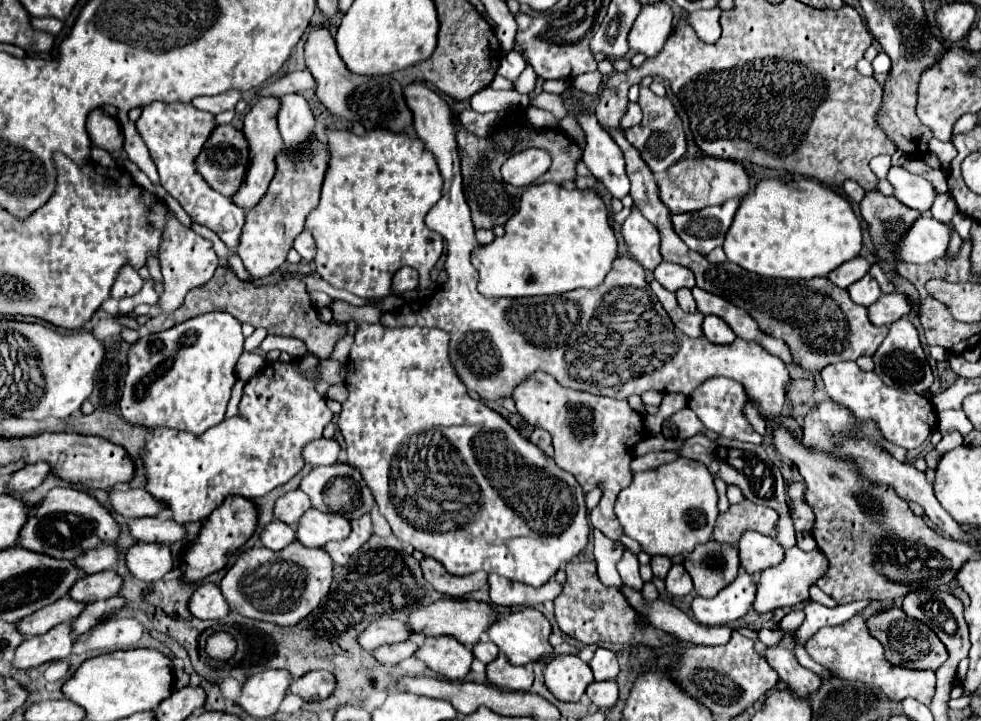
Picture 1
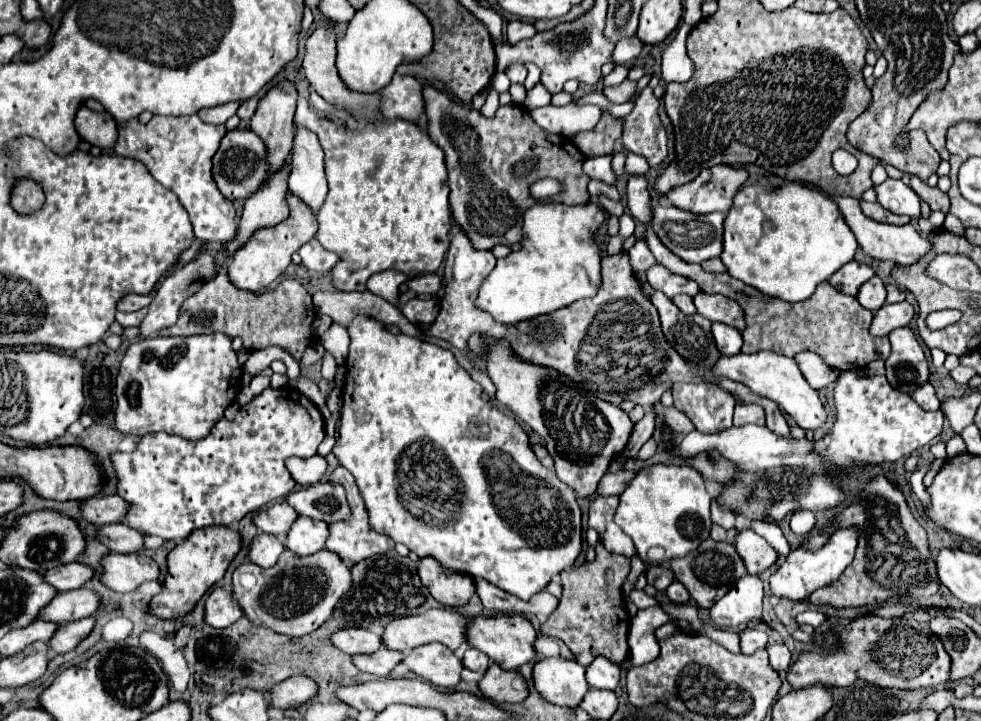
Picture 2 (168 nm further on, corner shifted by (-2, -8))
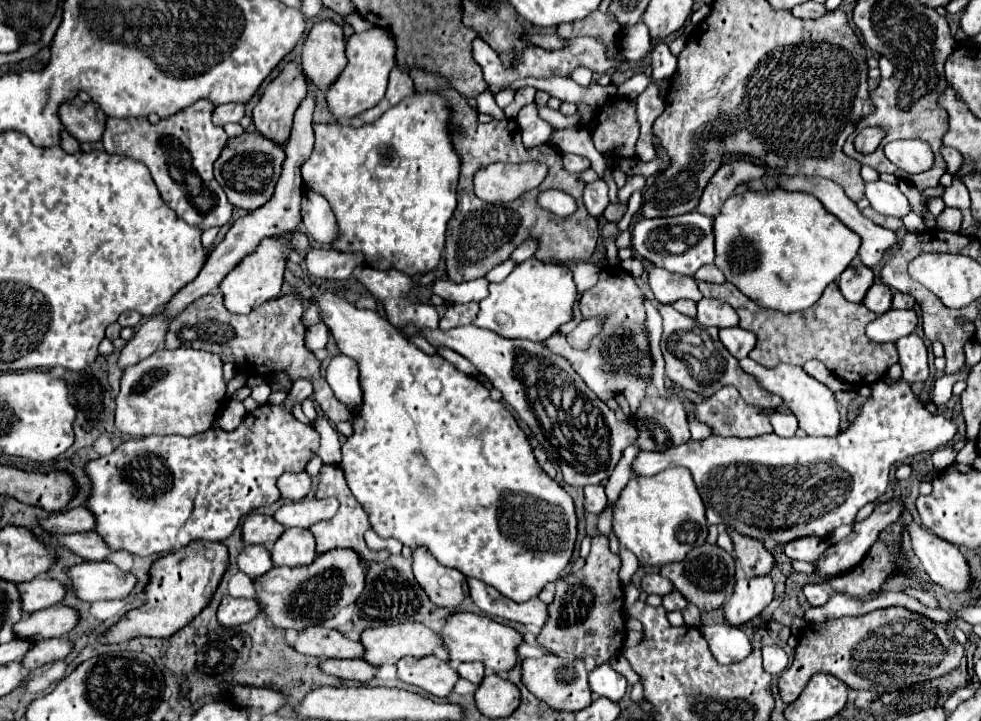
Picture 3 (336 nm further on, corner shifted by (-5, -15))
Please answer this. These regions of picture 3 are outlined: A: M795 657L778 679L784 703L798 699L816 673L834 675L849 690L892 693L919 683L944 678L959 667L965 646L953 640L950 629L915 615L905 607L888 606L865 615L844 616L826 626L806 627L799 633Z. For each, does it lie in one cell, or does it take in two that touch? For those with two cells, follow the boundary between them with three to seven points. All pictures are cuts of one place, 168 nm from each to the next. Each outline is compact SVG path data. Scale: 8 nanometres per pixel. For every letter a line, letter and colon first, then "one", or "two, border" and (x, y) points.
A: one

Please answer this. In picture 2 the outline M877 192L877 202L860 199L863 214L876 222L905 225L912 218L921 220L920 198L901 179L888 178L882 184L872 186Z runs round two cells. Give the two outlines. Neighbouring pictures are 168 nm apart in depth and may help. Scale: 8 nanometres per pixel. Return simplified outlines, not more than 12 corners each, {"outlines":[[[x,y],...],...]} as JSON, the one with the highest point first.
{"outlines":[[[901,179],[872,186],[892,214],[921,220],[920,198]],[[860,199],[863,214],[876,222],[905,225],[909,216],[892,214],[881,204]]]}

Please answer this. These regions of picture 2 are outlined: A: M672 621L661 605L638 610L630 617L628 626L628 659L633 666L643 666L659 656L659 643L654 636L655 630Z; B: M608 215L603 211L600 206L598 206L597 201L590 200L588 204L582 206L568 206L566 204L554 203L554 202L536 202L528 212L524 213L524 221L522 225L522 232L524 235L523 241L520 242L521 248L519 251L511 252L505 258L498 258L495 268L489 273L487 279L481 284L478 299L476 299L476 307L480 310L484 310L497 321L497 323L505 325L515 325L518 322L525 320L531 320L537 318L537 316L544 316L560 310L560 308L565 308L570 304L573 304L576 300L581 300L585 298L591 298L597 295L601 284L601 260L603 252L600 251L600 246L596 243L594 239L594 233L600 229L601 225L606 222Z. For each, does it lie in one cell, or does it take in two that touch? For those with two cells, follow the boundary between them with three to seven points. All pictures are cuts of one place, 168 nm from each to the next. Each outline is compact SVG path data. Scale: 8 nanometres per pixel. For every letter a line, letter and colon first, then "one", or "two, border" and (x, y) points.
A: one
B: one

